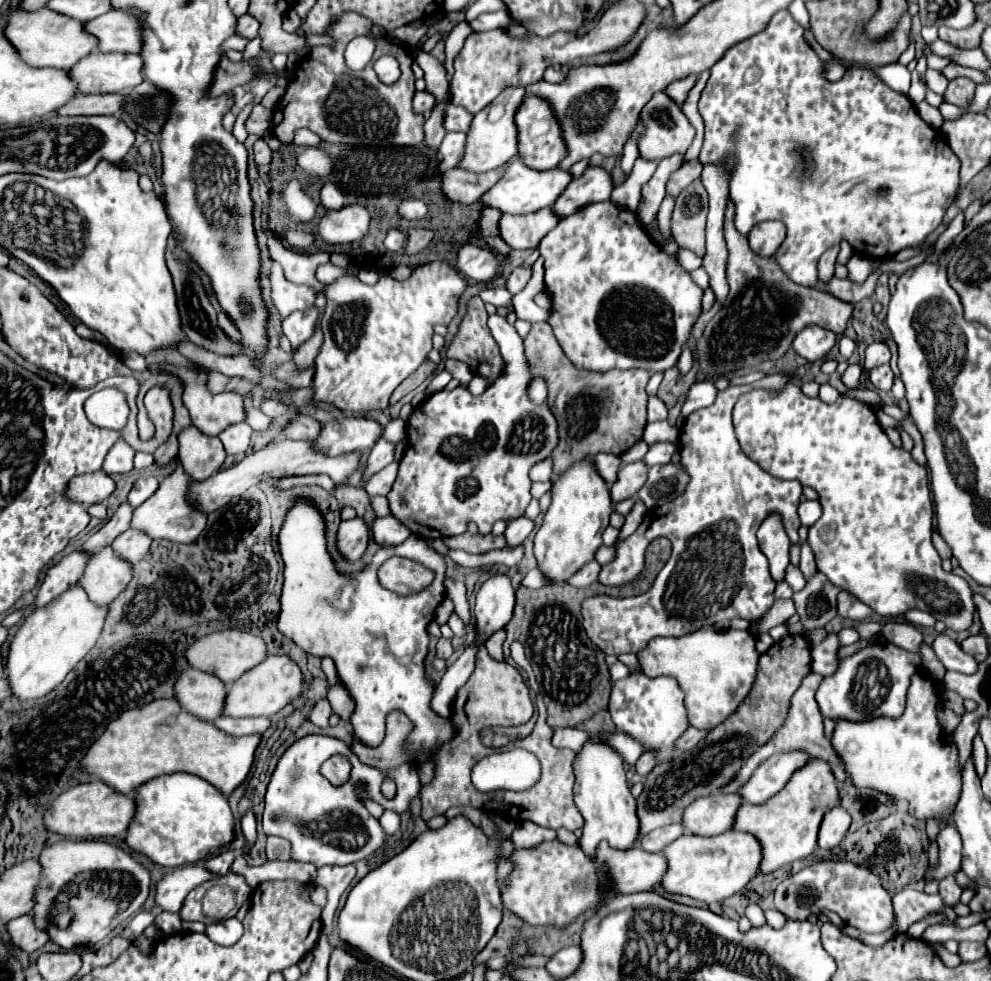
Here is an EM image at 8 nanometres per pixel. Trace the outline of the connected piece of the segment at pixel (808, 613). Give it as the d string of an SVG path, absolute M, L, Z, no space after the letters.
M816 571L806 587L798 593L794 593L794 605L800 615L800 623L806 627L806 631L824 627L834 615L836 615L836 597L840 593L840 587L832 585L826 575Z

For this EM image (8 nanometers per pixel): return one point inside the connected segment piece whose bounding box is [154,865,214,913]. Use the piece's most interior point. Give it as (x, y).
(170, 892)

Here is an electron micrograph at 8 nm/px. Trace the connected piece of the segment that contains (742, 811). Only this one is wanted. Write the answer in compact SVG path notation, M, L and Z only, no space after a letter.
M812 757L804 767L794 771L786 787L770 797L764 805L744 803L744 807L738 807L732 831L750 833L760 841L760 873L772 873L782 865L794 863L814 853L820 819L824 817L824 811L828 811L832 805L838 805L838 801L838 787L830 765L824 759Z

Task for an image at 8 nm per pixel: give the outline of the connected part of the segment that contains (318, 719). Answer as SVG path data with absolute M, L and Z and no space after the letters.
M320 699L316 705L314 705L314 709L312 709L312 713L310 713L310 721L314 723L314 725L318 725L318 727L328 727L328 717L332 715L332 707L330 707L330 703L328 703L328 699Z

